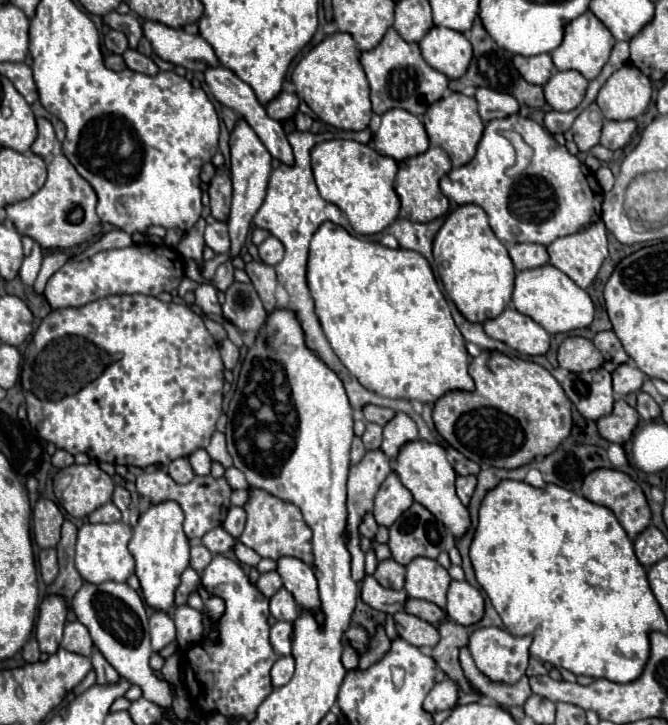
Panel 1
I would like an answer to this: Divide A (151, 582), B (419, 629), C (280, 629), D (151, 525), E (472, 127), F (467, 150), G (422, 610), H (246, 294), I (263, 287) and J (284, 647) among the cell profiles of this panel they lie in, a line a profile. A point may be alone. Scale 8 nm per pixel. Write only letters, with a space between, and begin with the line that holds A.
A D
B
C J
E F
G
H
I

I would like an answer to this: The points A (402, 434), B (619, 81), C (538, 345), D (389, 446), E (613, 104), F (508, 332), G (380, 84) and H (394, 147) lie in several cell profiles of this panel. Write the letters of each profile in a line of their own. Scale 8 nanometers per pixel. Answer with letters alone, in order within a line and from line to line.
A D
B E
C F
G
H

